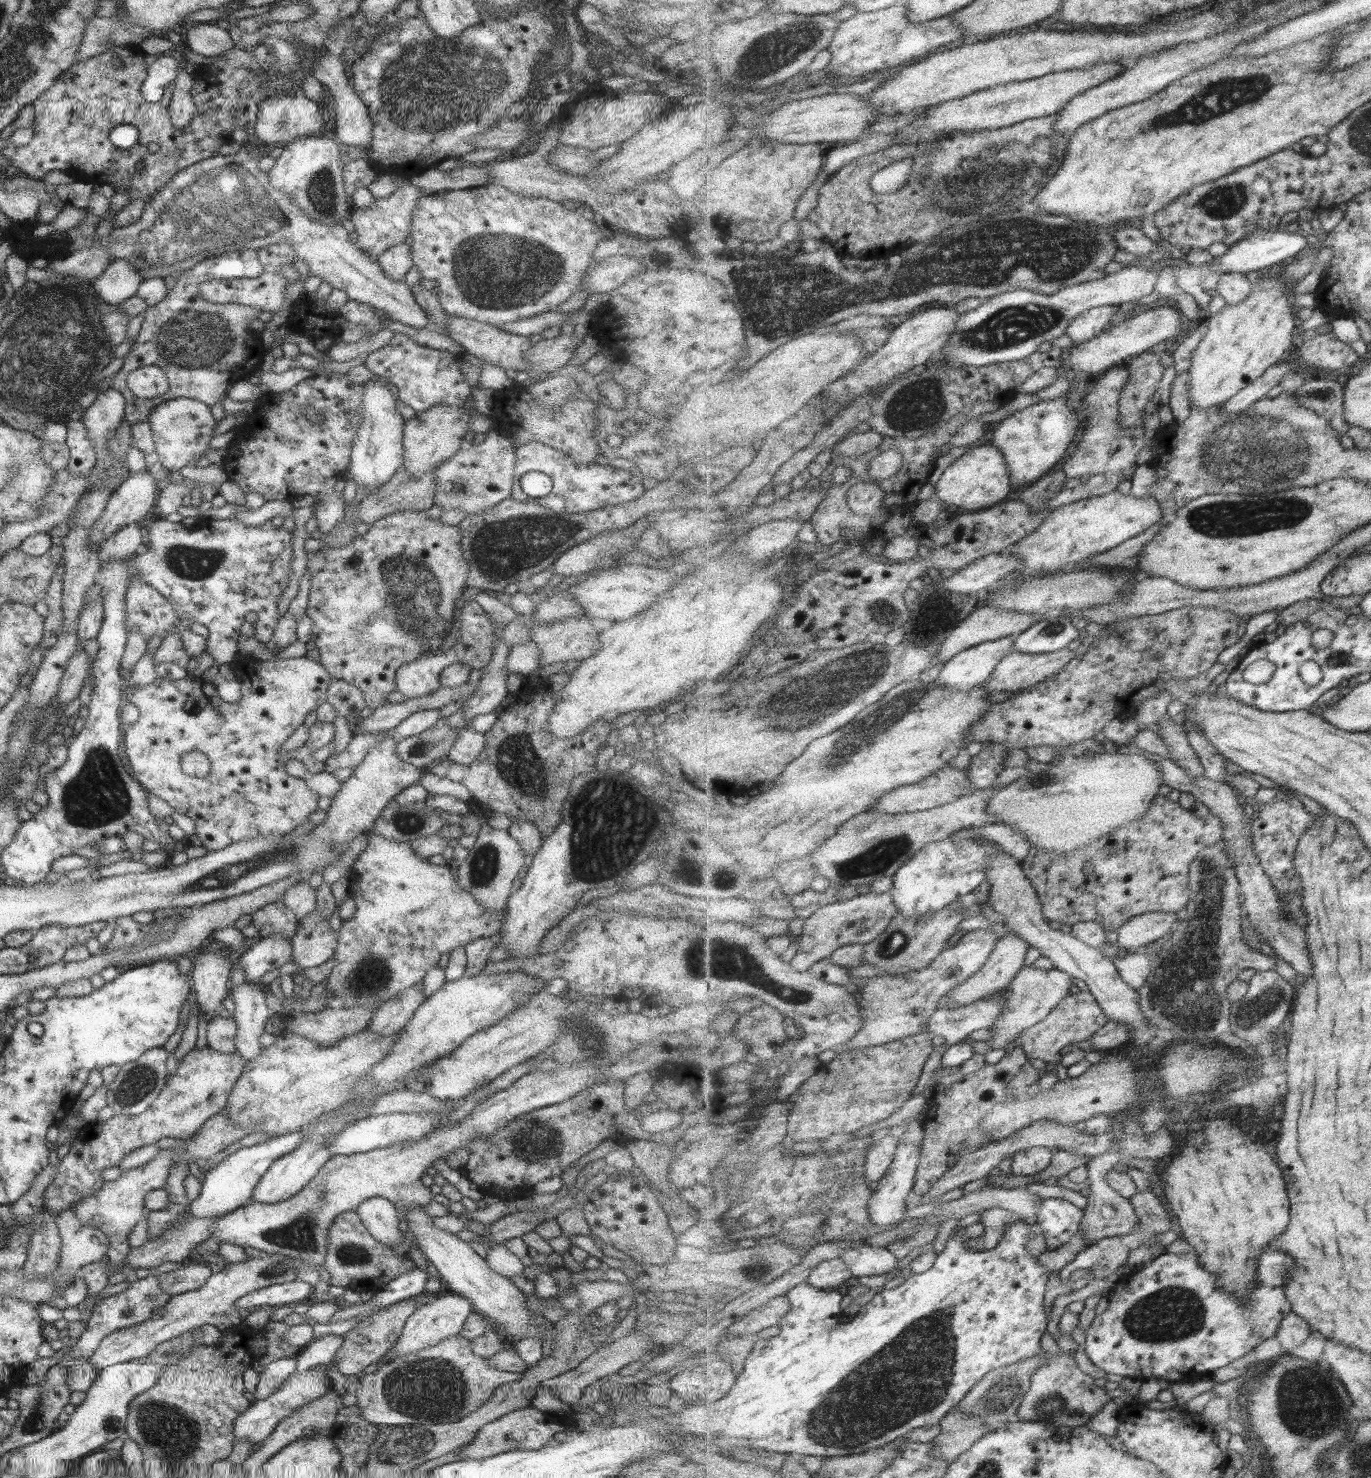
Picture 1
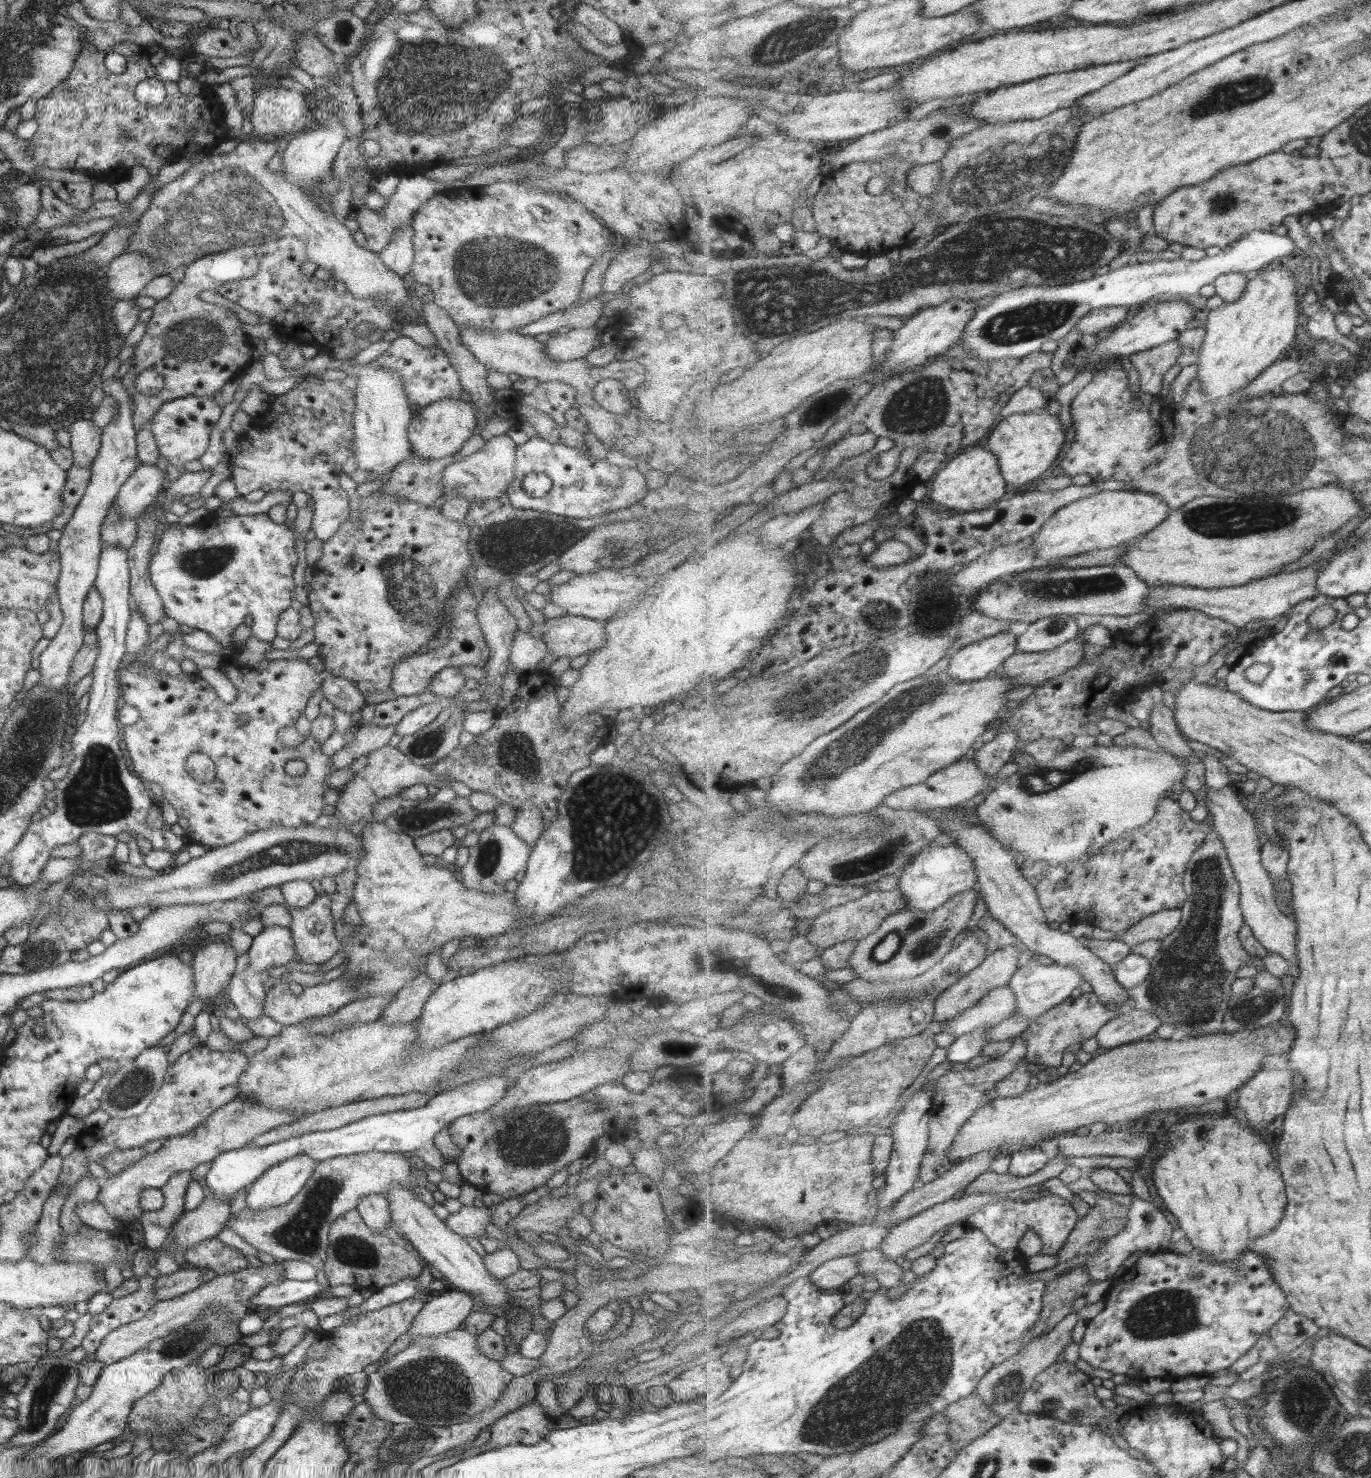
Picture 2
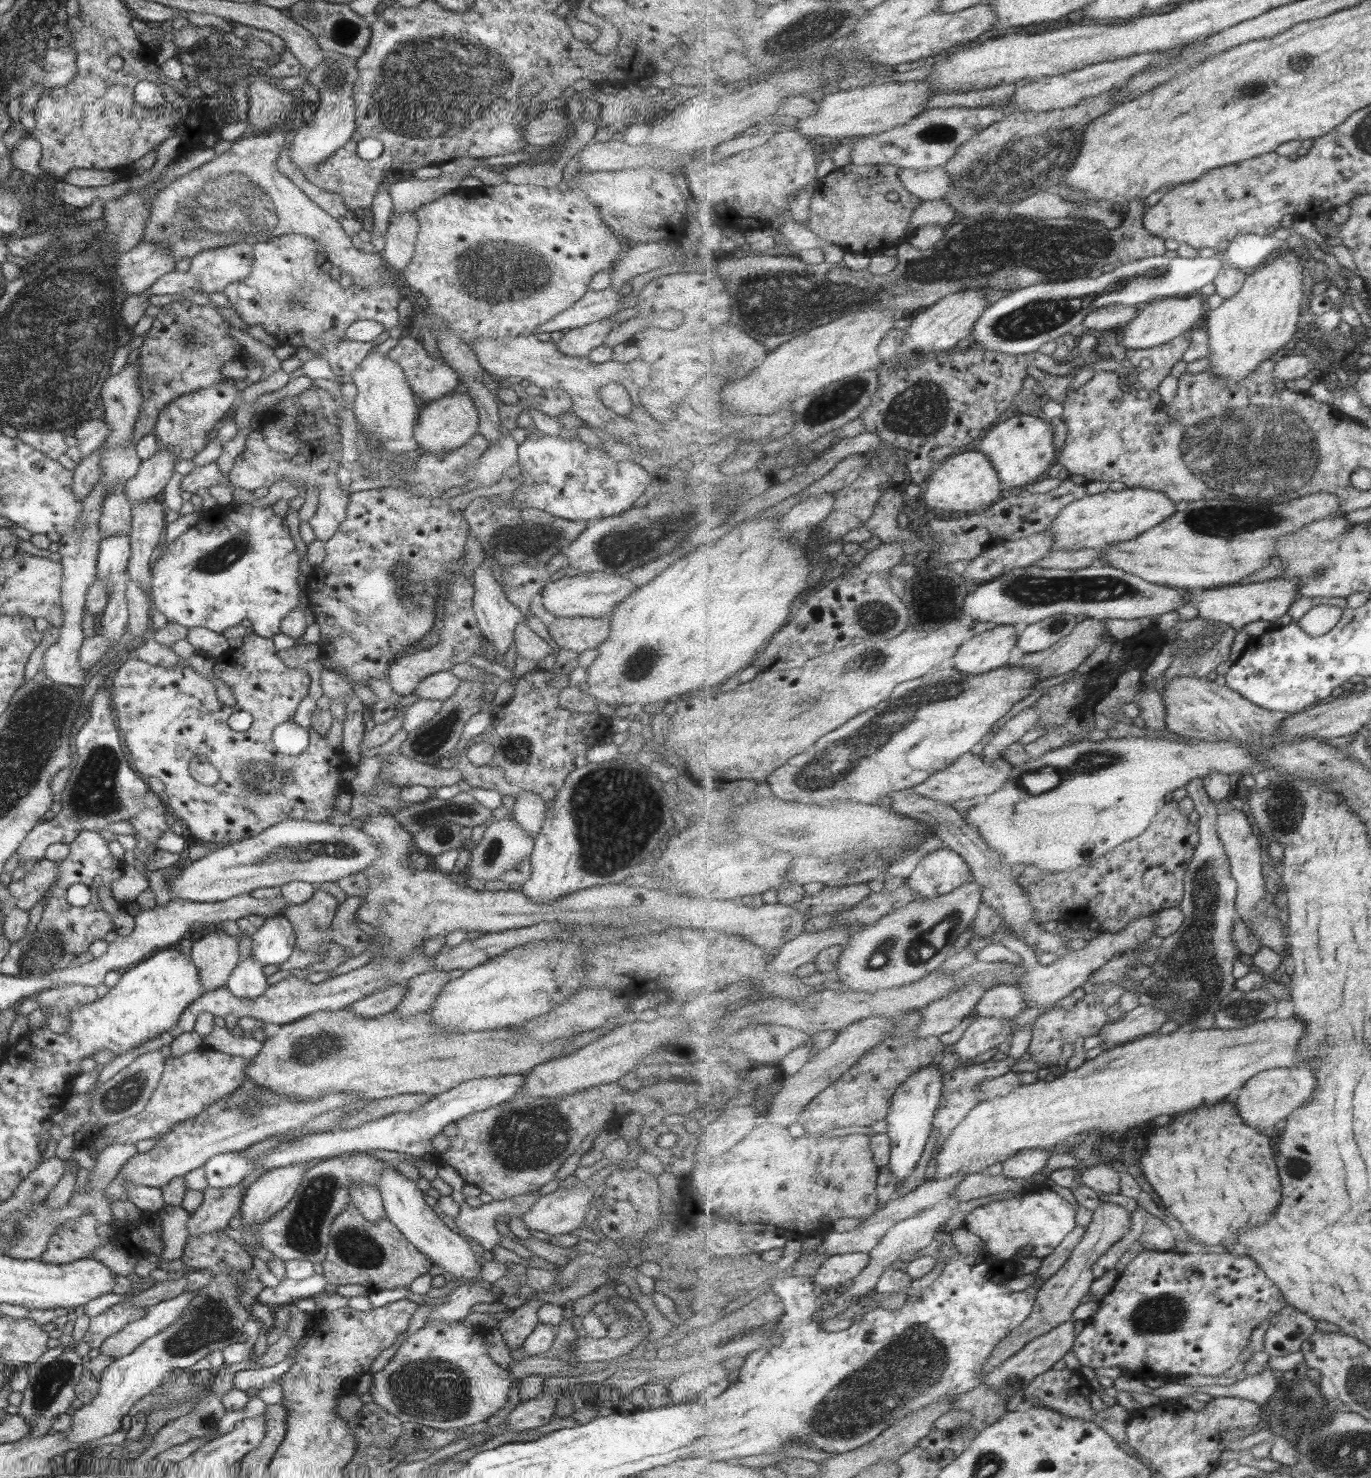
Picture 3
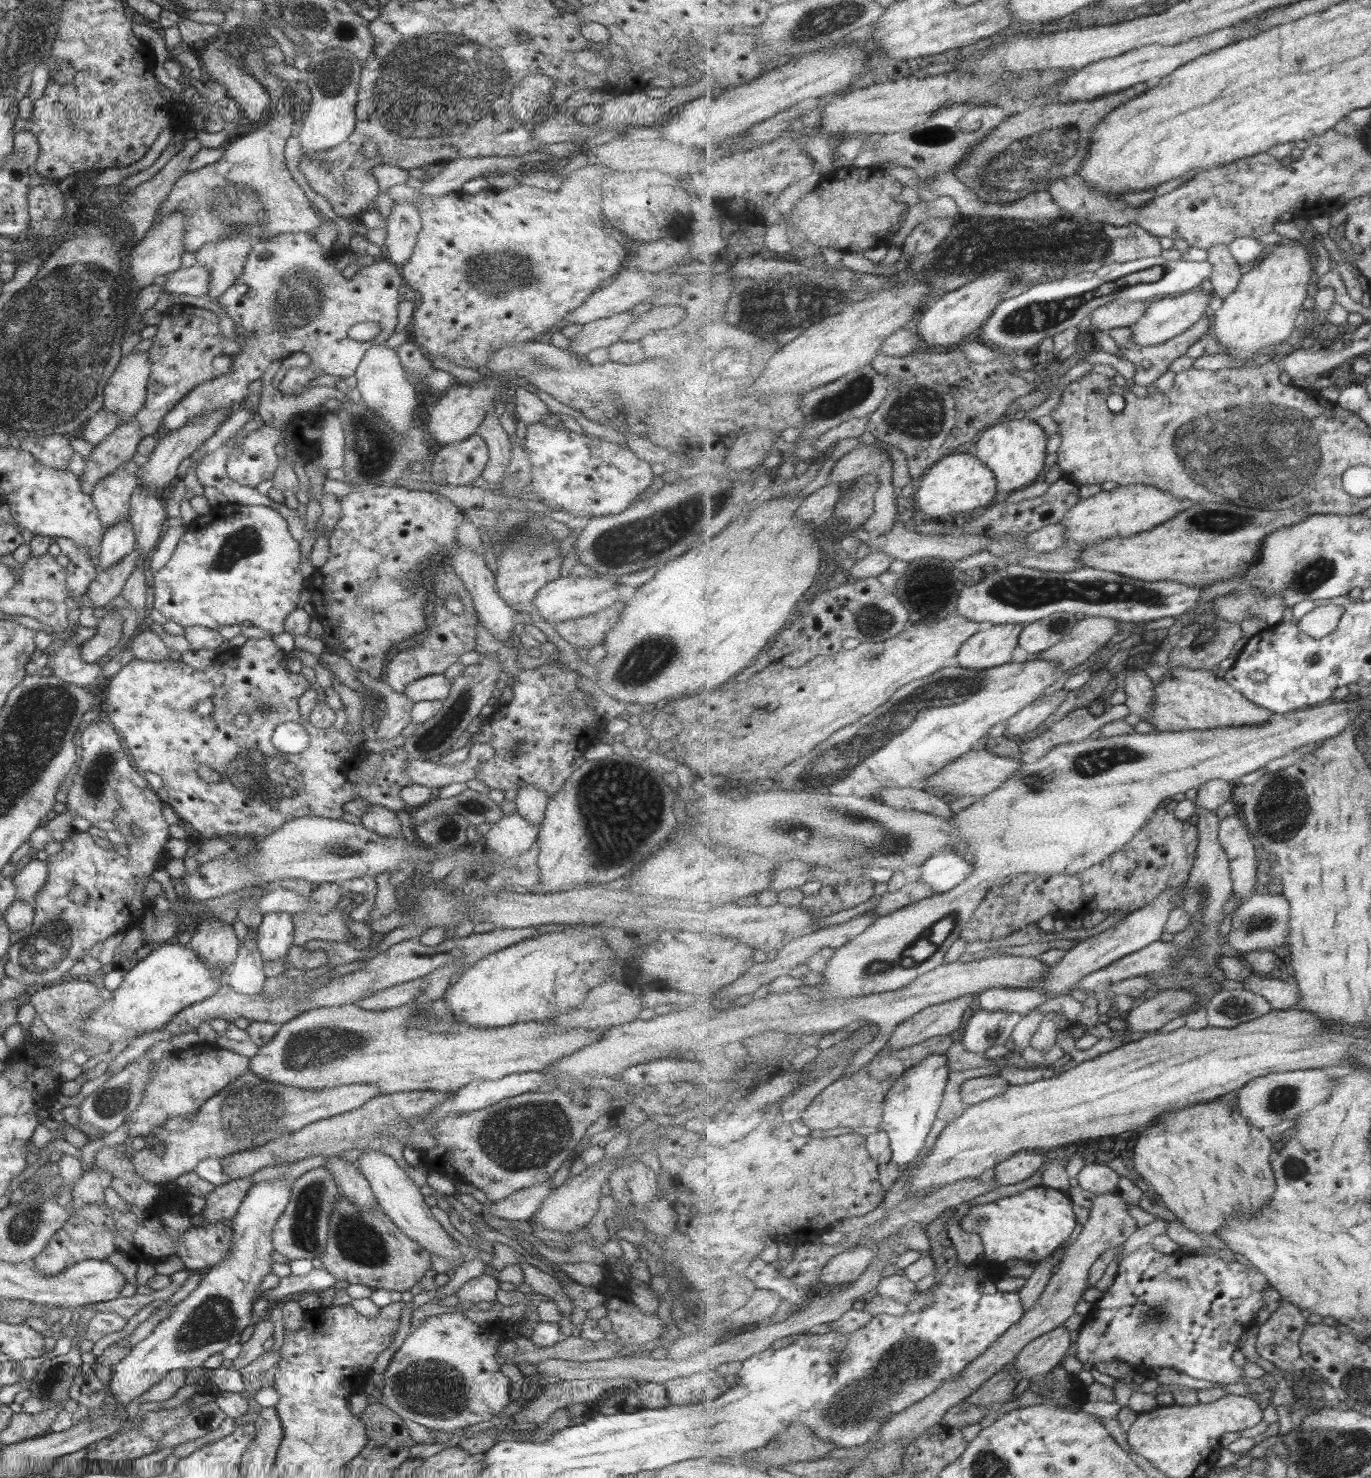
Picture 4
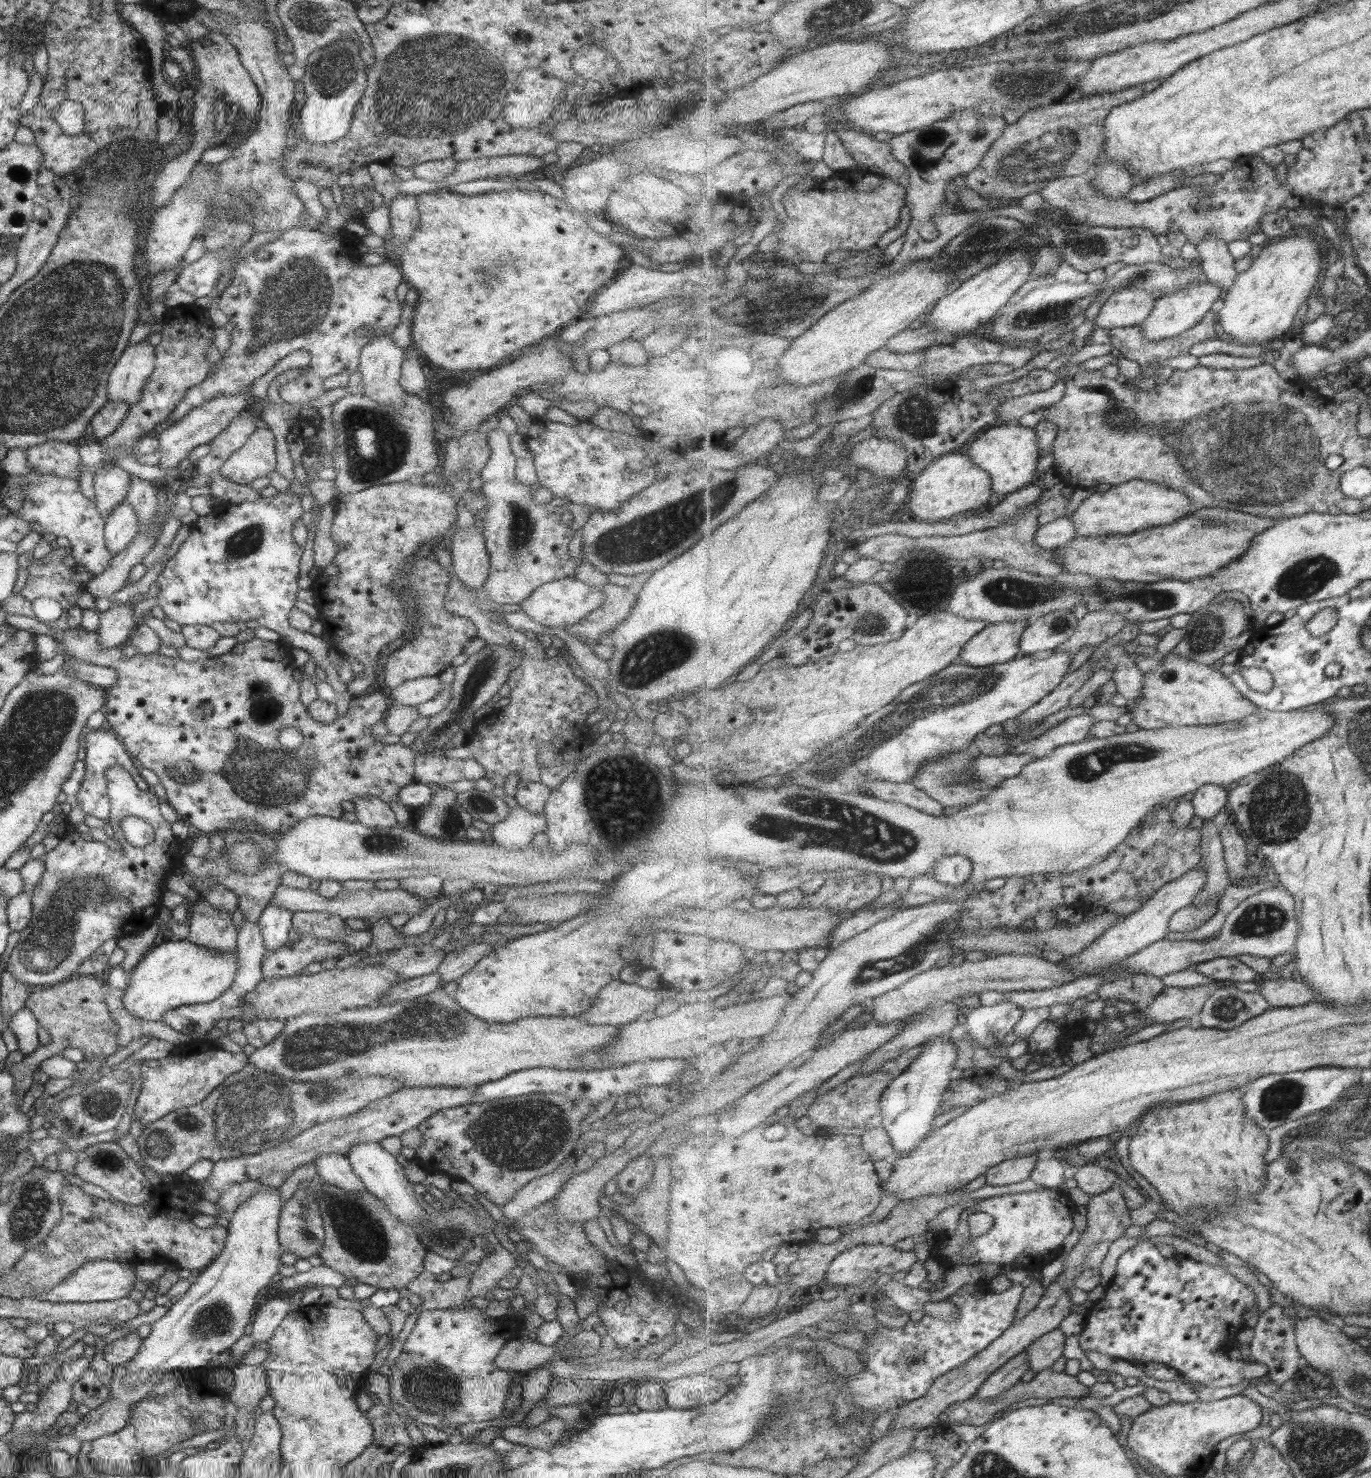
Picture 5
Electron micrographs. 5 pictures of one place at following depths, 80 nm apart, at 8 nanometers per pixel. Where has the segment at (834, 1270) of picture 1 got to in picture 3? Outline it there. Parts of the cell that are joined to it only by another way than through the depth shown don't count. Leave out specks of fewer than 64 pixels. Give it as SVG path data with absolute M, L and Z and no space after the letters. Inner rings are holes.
M864 1252L829 1256L820 1266L814 1280L821 1286L839 1290L847 1280L853 1281L859 1277L869 1261L870 1255Z

